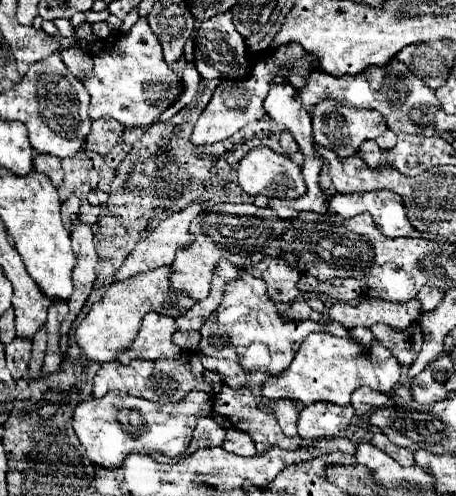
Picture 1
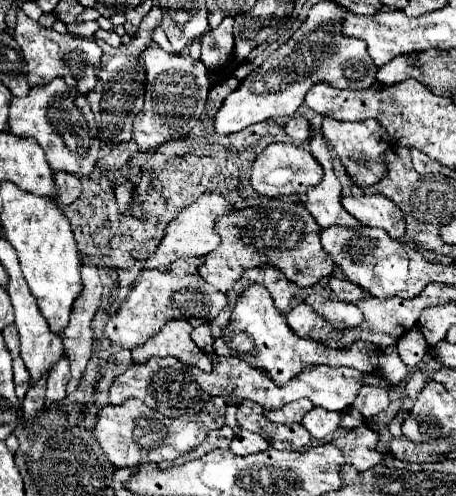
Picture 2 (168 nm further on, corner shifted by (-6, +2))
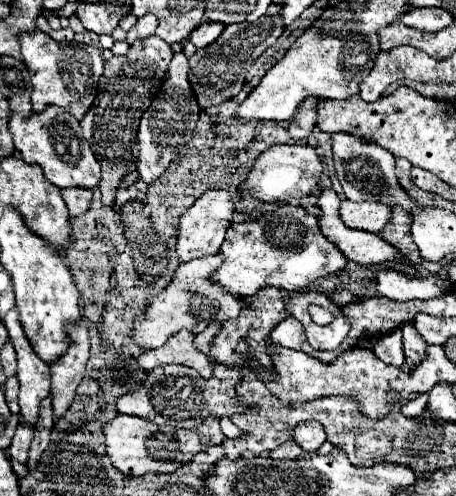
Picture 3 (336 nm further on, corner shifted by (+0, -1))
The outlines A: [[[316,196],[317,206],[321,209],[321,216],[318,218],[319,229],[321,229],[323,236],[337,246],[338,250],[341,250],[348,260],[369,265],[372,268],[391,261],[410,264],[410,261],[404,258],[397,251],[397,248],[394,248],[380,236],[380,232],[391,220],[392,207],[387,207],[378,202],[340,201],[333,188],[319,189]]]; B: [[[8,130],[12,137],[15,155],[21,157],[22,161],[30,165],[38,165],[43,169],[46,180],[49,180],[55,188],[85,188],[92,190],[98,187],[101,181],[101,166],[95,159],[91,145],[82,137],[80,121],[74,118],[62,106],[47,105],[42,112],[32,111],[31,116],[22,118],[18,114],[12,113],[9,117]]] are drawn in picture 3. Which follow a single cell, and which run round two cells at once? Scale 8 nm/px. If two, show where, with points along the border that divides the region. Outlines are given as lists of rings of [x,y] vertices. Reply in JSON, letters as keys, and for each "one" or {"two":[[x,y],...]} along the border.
{"A":{"two":[[340,201],[338,215],[345,224],[379,235]]},"B":"one"}

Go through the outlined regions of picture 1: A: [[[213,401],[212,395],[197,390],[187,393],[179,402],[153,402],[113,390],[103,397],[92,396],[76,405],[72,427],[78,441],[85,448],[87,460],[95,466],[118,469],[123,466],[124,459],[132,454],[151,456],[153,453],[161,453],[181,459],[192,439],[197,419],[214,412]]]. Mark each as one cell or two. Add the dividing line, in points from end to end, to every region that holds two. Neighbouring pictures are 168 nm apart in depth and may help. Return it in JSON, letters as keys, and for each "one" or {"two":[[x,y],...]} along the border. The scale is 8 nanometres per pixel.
{"A":"one"}

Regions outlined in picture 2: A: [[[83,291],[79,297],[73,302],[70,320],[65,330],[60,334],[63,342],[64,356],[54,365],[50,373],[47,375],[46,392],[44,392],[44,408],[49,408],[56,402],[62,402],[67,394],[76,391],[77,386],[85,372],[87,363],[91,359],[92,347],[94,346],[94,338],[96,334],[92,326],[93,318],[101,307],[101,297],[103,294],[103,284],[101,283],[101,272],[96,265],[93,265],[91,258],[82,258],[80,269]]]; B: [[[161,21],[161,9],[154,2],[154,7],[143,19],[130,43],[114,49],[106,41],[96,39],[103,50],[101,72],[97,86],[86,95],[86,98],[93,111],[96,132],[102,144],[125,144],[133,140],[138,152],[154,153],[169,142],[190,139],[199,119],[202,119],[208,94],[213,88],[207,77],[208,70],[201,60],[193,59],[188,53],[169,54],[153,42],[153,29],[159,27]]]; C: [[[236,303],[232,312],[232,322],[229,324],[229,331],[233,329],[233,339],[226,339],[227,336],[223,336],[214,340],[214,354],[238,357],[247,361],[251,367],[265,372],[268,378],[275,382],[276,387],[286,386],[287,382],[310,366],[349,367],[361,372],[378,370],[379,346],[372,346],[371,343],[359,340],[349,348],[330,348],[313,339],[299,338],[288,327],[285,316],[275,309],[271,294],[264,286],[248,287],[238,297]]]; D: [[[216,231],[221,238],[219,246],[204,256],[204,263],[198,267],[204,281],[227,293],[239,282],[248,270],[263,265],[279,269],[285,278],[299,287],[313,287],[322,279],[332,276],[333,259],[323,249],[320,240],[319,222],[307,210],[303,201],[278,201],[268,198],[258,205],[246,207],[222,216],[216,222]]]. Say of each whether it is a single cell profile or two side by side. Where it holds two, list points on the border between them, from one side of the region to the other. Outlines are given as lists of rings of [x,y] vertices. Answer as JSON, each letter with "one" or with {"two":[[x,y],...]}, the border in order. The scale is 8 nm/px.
{"A":{"two":[[64,356],[67,358],[69,365],[69,377],[65,387],[67,393]]},"B":{"two":[[152,41],[139,57],[145,72],[144,96],[142,108],[133,120],[132,139]]},"C":"one","D":"one"}

